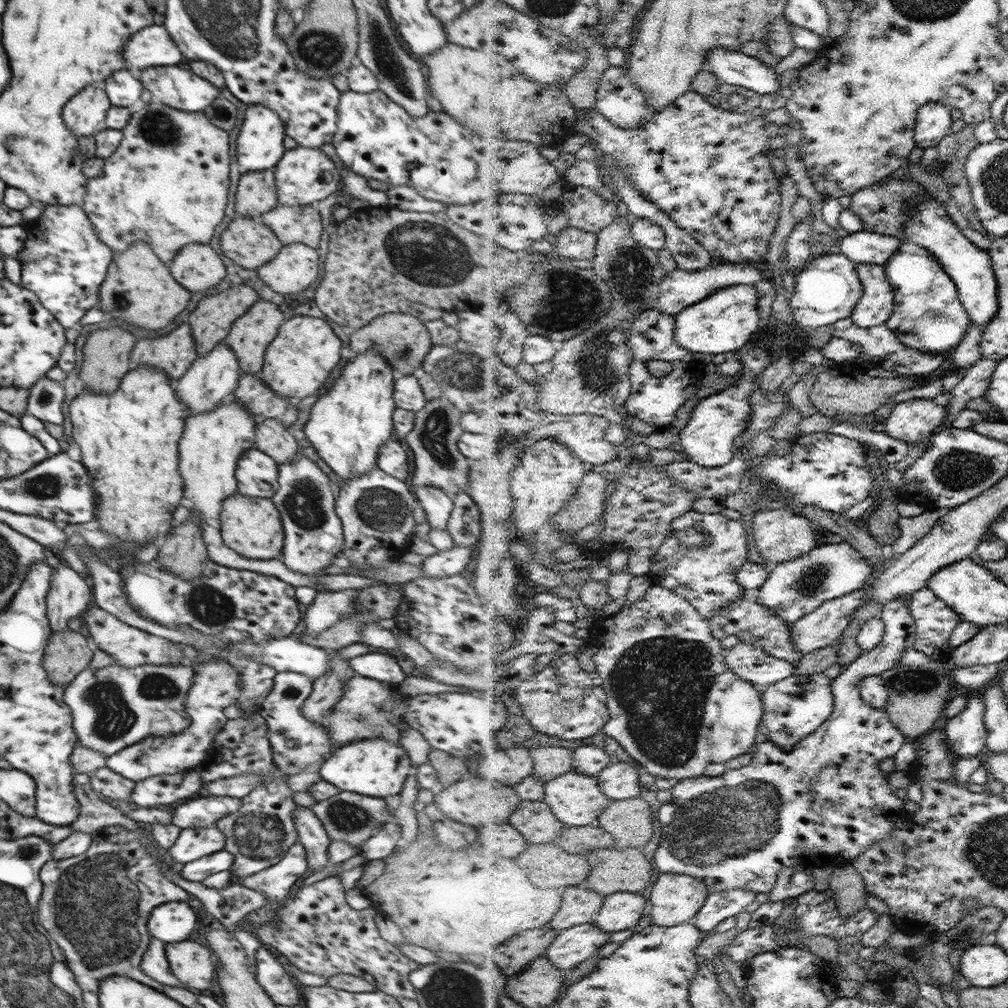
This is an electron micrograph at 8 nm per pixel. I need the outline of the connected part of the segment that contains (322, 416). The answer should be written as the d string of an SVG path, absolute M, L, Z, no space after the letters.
M367 349L355 354L351 361L346 362L339 377L331 384L331 388L321 394L311 406L309 418L303 427L305 438L317 452L317 459L341 477L341 484L345 479L361 476L376 467L375 460L379 456L379 448L393 437L392 413L395 404L392 400L392 387L395 377L390 364L375 349Z

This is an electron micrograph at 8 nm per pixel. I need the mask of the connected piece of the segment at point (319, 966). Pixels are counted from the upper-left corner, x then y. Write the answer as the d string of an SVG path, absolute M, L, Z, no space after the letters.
M335 876L326 877L308 886L303 885L297 890L293 900L287 900L284 906L277 910L276 922L265 923L253 933L262 945L273 948L277 954L285 956L289 964L296 966L299 970L326 978L345 973L364 978L371 986L374 986L376 991L383 992L395 999L415 999L408 974L419 964L403 956L403 953L396 949L397 945L388 943L379 936L374 924L376 908L370 906L362 910L351 909L345 903L344 891L339 878Z

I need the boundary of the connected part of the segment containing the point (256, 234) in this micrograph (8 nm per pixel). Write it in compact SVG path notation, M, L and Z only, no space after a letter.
M237 214L220 234L221 252L247 270L268 263L281 247L273 231L258 218Z

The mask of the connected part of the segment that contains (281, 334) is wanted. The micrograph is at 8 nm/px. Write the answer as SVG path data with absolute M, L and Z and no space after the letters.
M307 315L284 319L265 349L259 375L263 384L283 400L298 403L318 392L339 360L340 341L327 321Z

